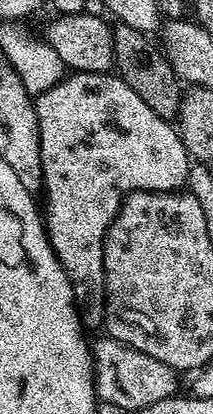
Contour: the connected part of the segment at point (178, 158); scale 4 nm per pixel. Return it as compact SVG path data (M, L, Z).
M80 71L67 74L52 89L37 96L38 136L42 154L42 185L46 195L44 222L60 265L74 285L74 301L87 328L101 328L106 309L104 241L122 201L134 191L176 191L187 186L192 157L177 130L162 119L114 73Z

